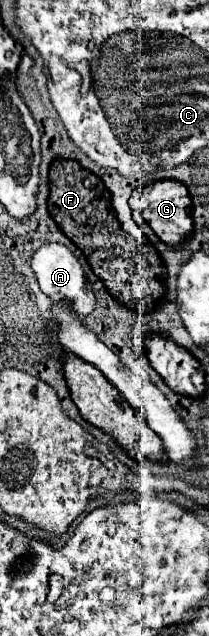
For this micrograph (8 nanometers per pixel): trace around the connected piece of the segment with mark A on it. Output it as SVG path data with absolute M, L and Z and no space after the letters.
M44 243L34 255L32 255L32 271L40 283L40 289L52 299L70 299L74 311L80 317L86 317L92 309L94 309L94 293L90 283L84 277L84 271L76 259L76 255L66 249L66 245L62 243Z

